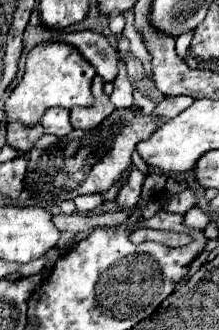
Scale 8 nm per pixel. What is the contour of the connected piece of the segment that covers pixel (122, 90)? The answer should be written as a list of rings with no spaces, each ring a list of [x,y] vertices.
[[[125,62],[119,64],[119,76],[113,82],[115,90],[111,94],[111,102],[115,104],[115,108],[131,108],[131,104],[133,104],[133,94],[131,94],[133,88],[131,88],[131,84],[127,80],[127,72],[125,72],[125,66],[123,64]]]

